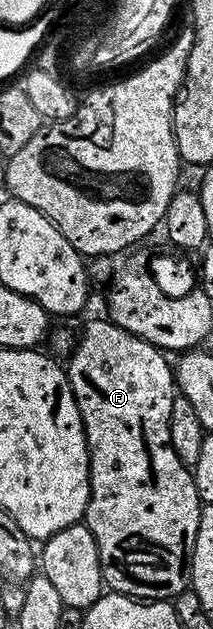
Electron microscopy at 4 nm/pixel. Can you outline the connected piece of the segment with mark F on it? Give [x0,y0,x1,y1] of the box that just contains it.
[67,321,195,603]

